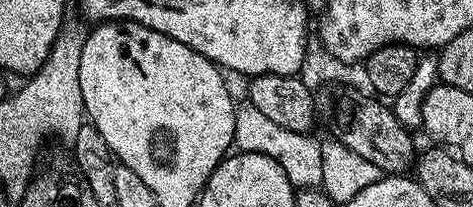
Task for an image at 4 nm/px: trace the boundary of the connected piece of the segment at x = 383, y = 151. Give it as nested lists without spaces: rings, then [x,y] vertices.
[[[352,91],[345,94],[338,101],[335,109],[335,123],[339,131],[337,133],[339,140],[353,153],[357,153],[365,161],[379,167],[384,174],[401,175],[408,172],[416,154],[410,130],[399,123],[388,104],[376,98],[361,97]]]

